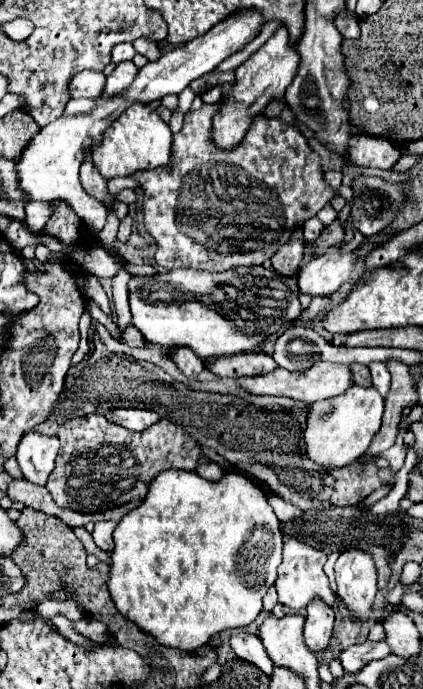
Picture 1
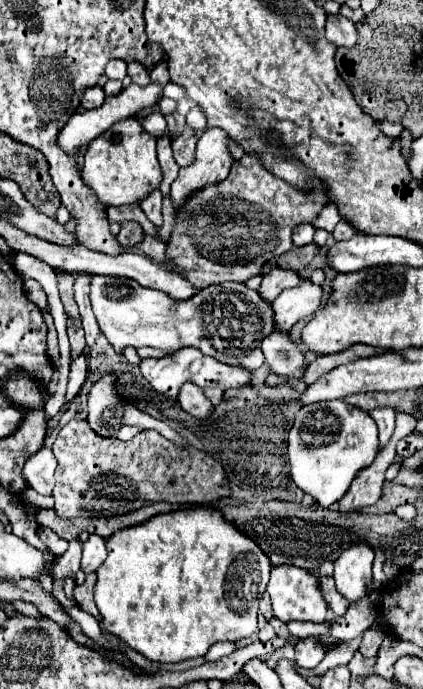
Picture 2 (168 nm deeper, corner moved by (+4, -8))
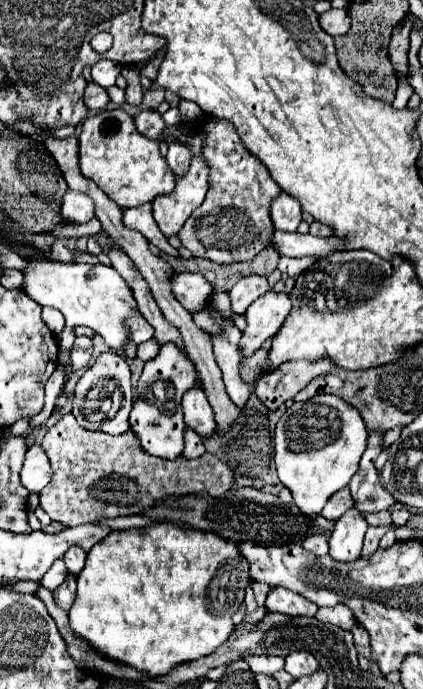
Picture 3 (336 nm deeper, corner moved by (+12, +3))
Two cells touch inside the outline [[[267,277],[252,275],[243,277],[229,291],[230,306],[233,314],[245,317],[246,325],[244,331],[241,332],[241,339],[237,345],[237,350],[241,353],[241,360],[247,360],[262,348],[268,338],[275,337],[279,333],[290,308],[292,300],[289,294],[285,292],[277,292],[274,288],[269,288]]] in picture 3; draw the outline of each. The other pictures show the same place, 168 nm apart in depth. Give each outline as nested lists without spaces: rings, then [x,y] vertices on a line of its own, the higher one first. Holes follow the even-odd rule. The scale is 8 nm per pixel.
[[[264,276],[243,277],[229,291],[230,306],[233,314],[244,316],[256,299],[269,291],[269,283]]]
[[[269,288],[264,296],[256,299],[248,307],[244,315],[246,325],[237,345],[241,360],[252,357],[268,338],[273,338],[279,333],[292,304],[289,294],[276,293],[274,288]]]

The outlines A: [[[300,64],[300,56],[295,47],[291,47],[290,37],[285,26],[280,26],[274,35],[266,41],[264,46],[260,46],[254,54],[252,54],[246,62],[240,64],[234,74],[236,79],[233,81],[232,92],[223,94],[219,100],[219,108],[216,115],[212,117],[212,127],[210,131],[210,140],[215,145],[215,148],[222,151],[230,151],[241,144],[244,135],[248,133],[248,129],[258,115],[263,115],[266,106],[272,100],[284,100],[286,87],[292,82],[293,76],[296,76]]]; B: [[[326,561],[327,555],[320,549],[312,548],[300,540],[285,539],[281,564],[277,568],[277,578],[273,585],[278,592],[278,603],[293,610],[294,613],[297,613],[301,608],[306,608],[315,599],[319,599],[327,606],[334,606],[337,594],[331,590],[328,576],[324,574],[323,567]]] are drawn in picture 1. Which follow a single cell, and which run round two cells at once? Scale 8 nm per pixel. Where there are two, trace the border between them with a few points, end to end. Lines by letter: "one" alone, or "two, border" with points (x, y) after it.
A: one
B: one

